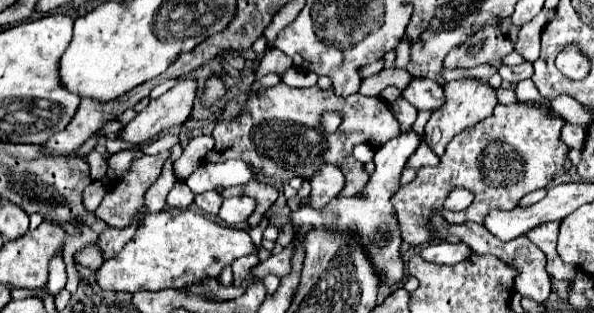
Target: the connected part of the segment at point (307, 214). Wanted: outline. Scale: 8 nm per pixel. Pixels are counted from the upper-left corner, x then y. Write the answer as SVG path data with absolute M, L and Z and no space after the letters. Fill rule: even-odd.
M415 131L401 133L399 137L393 137L389 143L381 145L375 151L375 171L369 175L369 181L365 187L353 195L353 197L333 197L323 209L315 207L303 207L301 211L290 213L289 222L294 225L313 227L313 229L325 229L333 233L345 233L351 237L357 237L359 245L365 249L369 261L375 267L375 273L381 279L381 285L399 285L405 279L403 259L401 259L401 225L395 215L395 207L391 205L391 197L397 193L401 171L405 167L405 161L413 151L419 147L421 139ZM345 219L349 219L349 227L345 229Z

